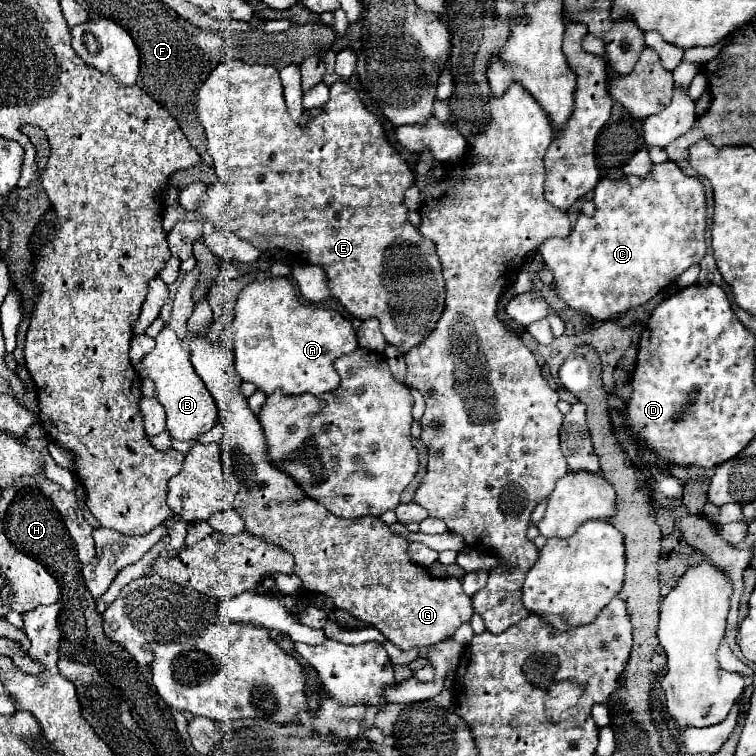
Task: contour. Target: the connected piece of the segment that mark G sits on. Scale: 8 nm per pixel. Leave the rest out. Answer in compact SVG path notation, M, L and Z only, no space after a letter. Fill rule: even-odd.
M205 334L189 338L191 348L191 362L199 378L205 382L207 390L217 402L219 418L225 428L223 438L219 442L221 446L221 458L223 458L223 470L233 476L239 482L239 490L235 494L235 510L245 520L245 530L253 536L259 536L263 540L275 542L281 550L287 550L295 558L293 572L301 578L303 594L325 594L333 600L335 608L347 610L361 622L377 628L389 642L393 642L401 650L431 646L435 642L447 640L455 634L455 630L469 622L473 616L471 596L467 596L461 588L461 582L453 576L449 578L431 578L427 570L409 558L409 544L411 540L391 532L391 528L381 522L381 518L365 516L357 522L339 518L331 514L323 504L307 498L303 494L303 488L295 484L293 478L283 474L281 470L275 470L271 464L271 458L267 458L267 442L263 434L263 426L259 424L257 416L247 406L245 396L241 394L241 378L235 374L235 366L231 364L231 358L227 358L225 346L219 342L211 344Z

